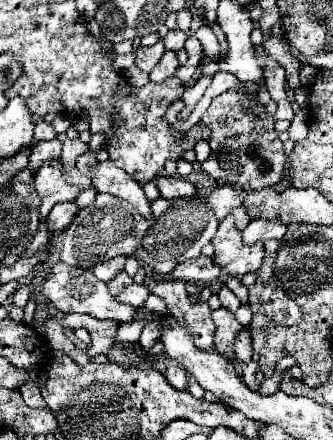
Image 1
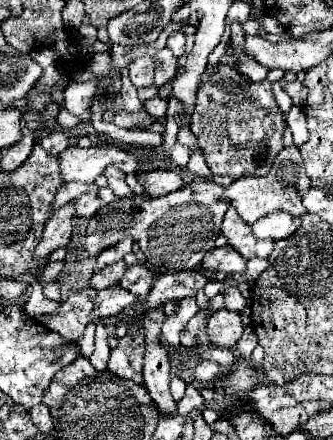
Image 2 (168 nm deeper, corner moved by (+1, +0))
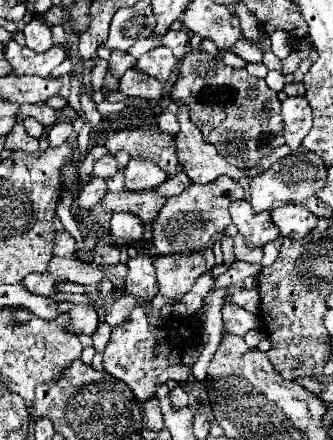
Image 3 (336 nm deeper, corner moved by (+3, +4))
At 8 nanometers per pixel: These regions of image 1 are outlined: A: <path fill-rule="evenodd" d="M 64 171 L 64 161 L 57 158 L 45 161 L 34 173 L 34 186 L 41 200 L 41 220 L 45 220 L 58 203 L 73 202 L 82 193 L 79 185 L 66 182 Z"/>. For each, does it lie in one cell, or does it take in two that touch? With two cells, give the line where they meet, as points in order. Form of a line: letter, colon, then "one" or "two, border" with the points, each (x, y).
A: one

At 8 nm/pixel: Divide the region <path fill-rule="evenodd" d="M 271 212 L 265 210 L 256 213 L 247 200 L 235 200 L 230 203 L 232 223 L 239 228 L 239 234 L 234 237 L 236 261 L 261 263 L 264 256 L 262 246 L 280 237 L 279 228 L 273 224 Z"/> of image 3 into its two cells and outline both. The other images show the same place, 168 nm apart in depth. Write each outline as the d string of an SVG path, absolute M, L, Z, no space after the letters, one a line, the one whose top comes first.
M235 200L230 203L229 213L232 223L239 228L239 234L245 238L250 248L265 246L280 237L277 225L273 224L270 210L256 213L247 200Z
M241 234L234 237L234 255L236 261L244 261L247 263L261 263L264 253L262 246L257 248L250 248L246 245L245 238Z

